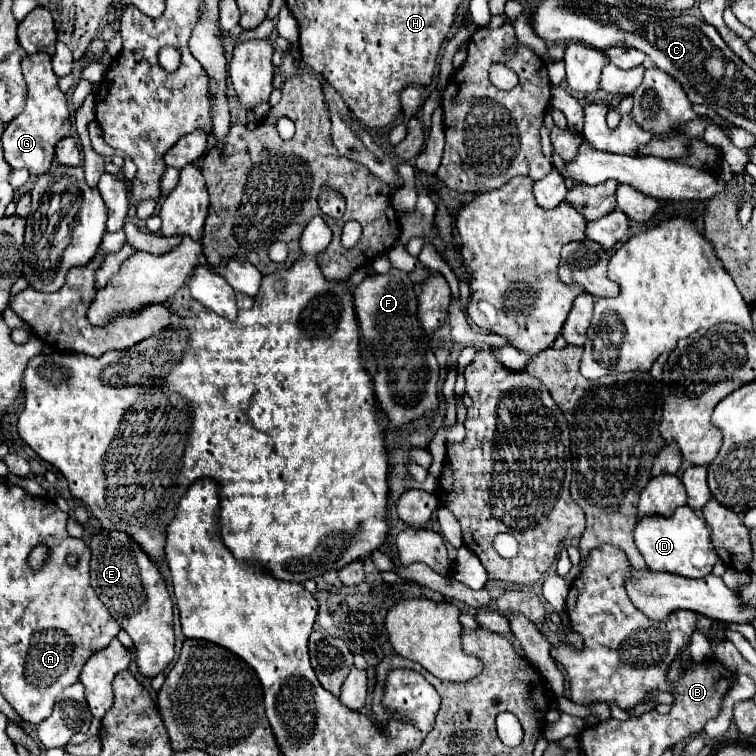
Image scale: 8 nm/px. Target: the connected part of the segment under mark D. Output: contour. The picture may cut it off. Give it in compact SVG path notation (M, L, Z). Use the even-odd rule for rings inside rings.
M689 505L675 509L671 517L645 515L643 519L637 521L633 529L633 537L635 537L637 549L641 551L651 571L669 571L683 577L699 579L709 575L717 561L717 553L711 545L711 537L705 521Z

